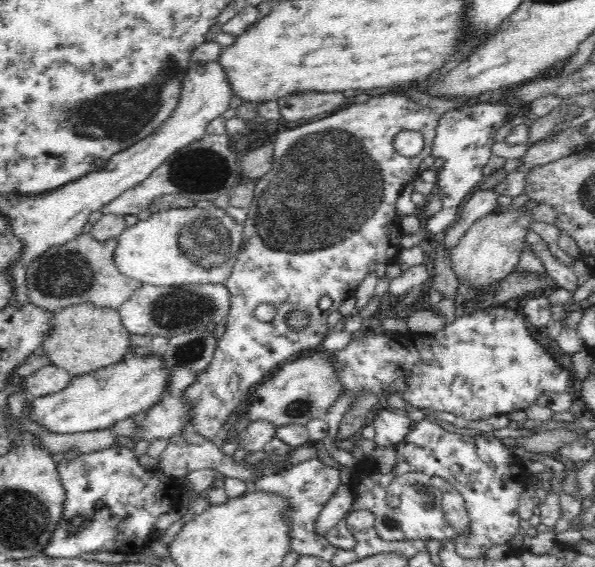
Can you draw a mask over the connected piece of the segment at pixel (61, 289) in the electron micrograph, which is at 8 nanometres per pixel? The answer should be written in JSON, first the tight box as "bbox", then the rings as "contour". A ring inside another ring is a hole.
{"bbox":[26,233,143,311],"contour":[[[88,233],[40,254],[26,266],[26,287],[30,302],[52,311],[60,305],[71,307],[84,303],[119,309],[143,284],[120,273],[114,262],[117,244],[117,238],[99,242]]]}

